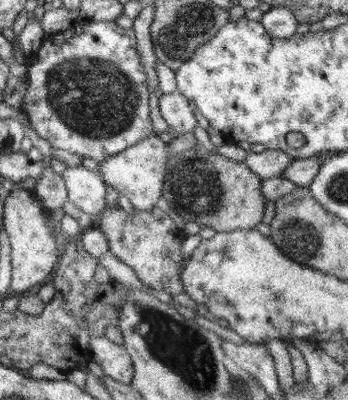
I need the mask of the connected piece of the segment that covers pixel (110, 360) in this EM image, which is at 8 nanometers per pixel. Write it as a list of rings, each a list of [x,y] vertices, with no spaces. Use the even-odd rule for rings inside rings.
[[[101,336],[89,342],[89,349],[91,349],[91,361],[96,362],[103,373],[121,383],[131,384],[134,367],[123,345]]]

